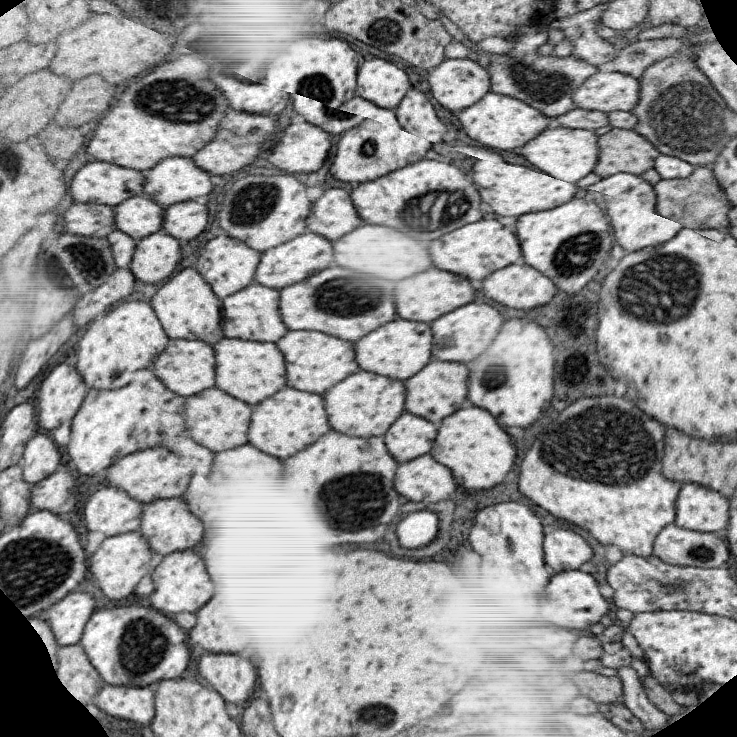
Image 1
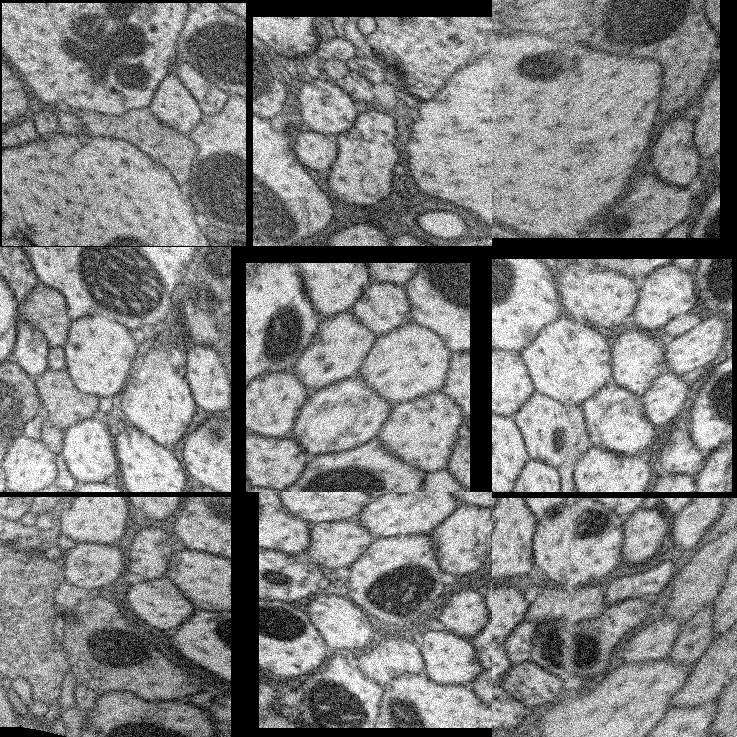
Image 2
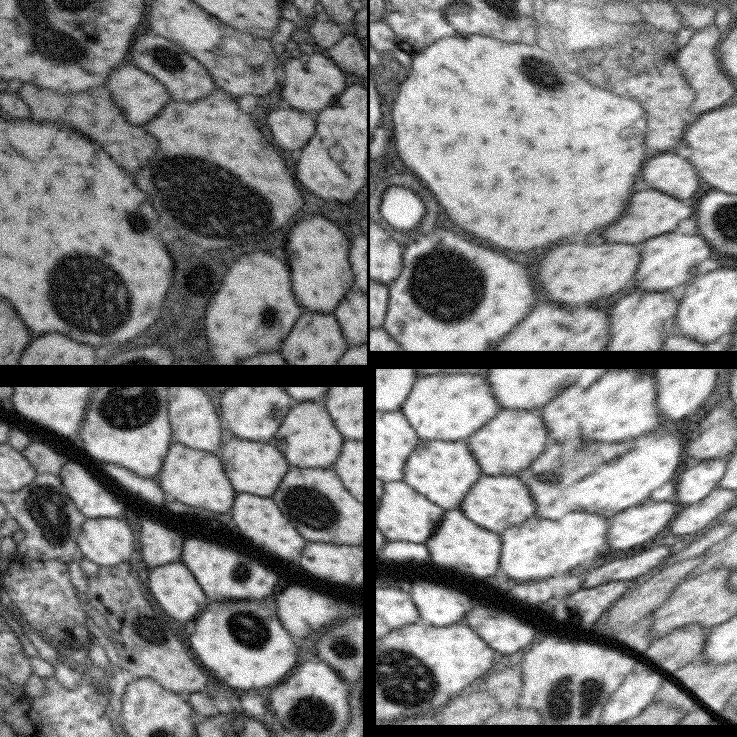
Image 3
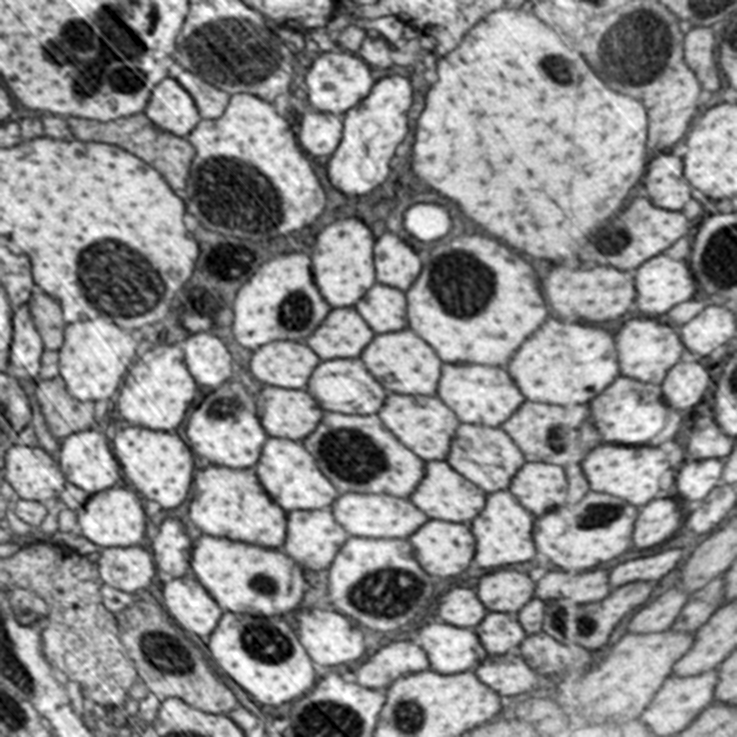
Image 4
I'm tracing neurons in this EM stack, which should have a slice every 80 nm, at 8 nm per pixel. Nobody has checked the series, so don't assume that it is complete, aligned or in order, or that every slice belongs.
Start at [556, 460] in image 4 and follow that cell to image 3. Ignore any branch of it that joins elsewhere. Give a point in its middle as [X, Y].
[509, 443]

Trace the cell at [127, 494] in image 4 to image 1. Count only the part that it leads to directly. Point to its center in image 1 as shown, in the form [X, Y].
[501, 122]

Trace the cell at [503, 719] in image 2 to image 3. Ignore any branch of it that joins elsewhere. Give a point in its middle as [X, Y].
[497, 626]

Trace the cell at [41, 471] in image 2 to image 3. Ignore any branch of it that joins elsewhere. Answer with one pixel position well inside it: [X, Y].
[7, 469]

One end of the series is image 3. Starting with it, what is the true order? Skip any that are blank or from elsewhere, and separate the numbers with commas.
3, 1, 2, 4

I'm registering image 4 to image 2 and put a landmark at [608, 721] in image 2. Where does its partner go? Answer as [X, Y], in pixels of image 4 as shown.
[606, 695]

